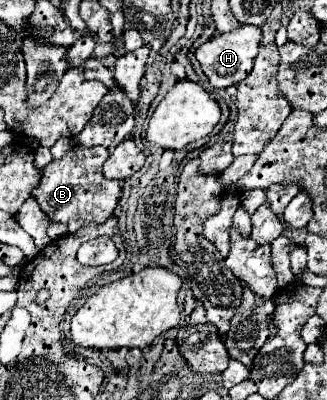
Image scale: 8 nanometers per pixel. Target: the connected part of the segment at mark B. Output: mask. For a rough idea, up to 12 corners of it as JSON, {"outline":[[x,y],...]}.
{"outline":[[73,145],[31,191],[75,233],[113,215],[121,183],[105,147]]}

